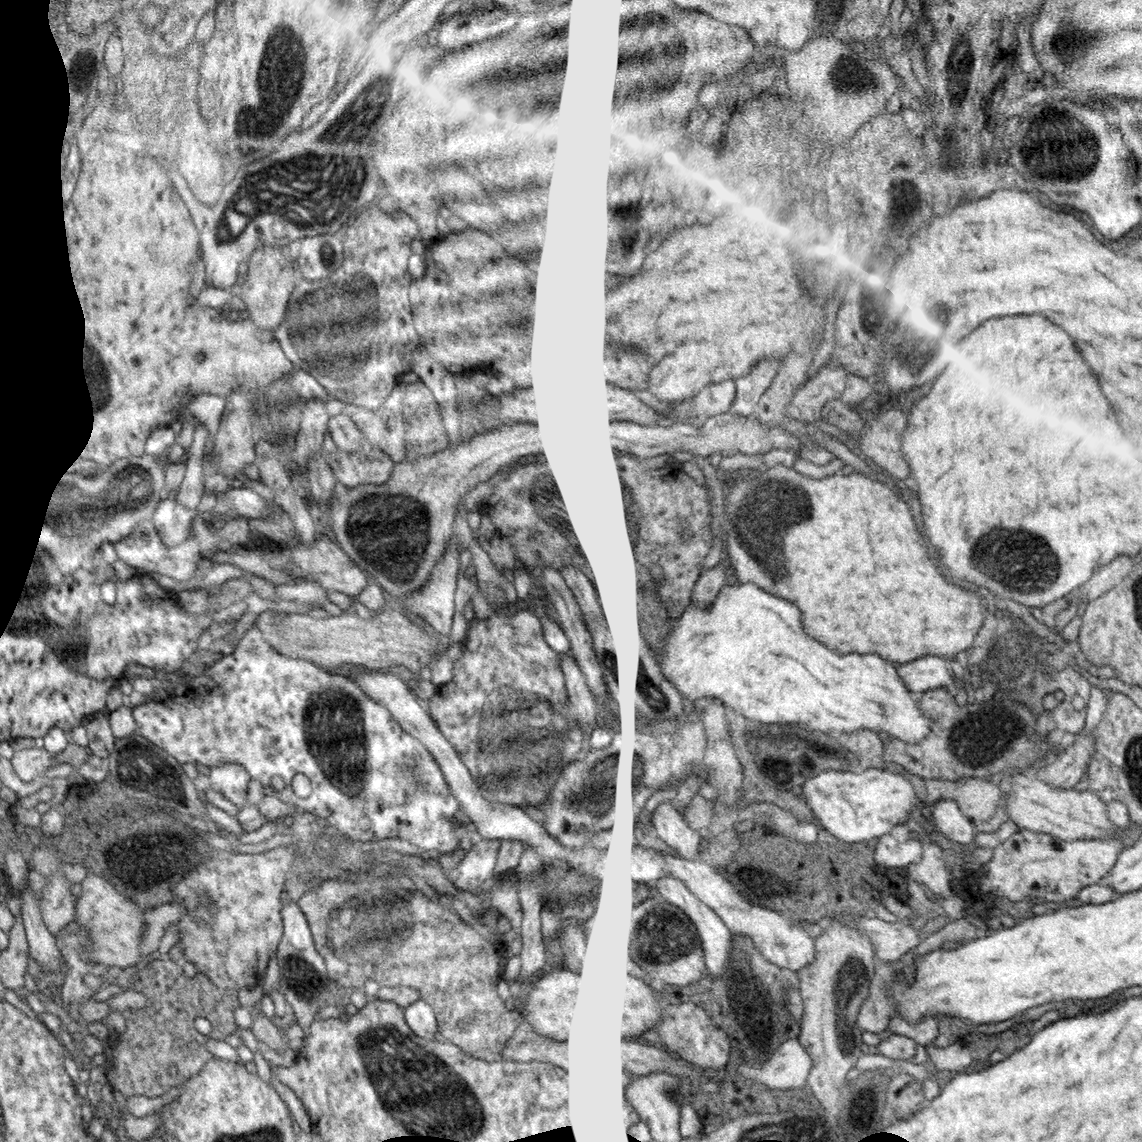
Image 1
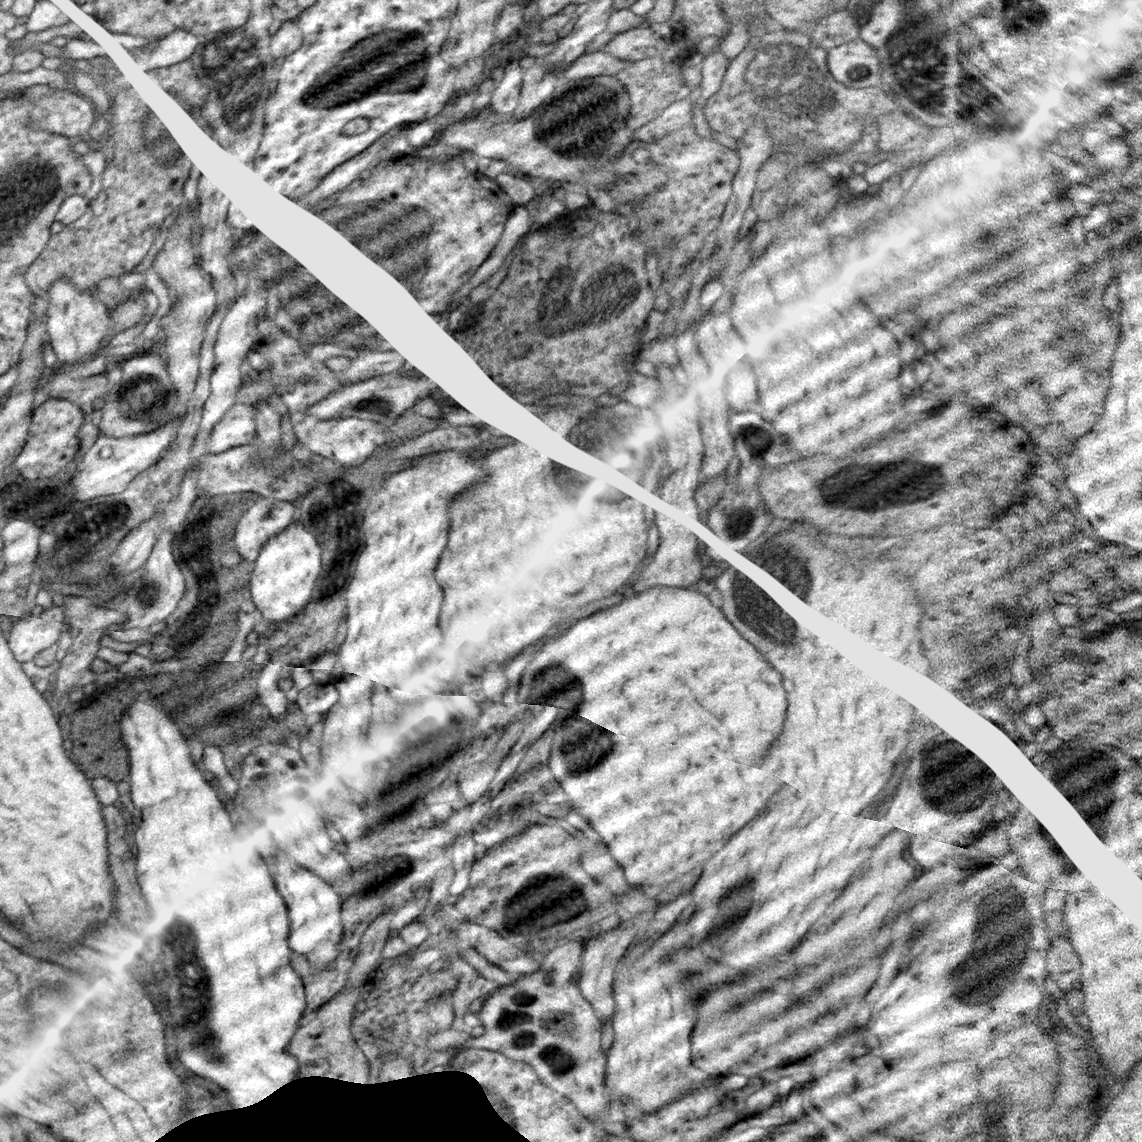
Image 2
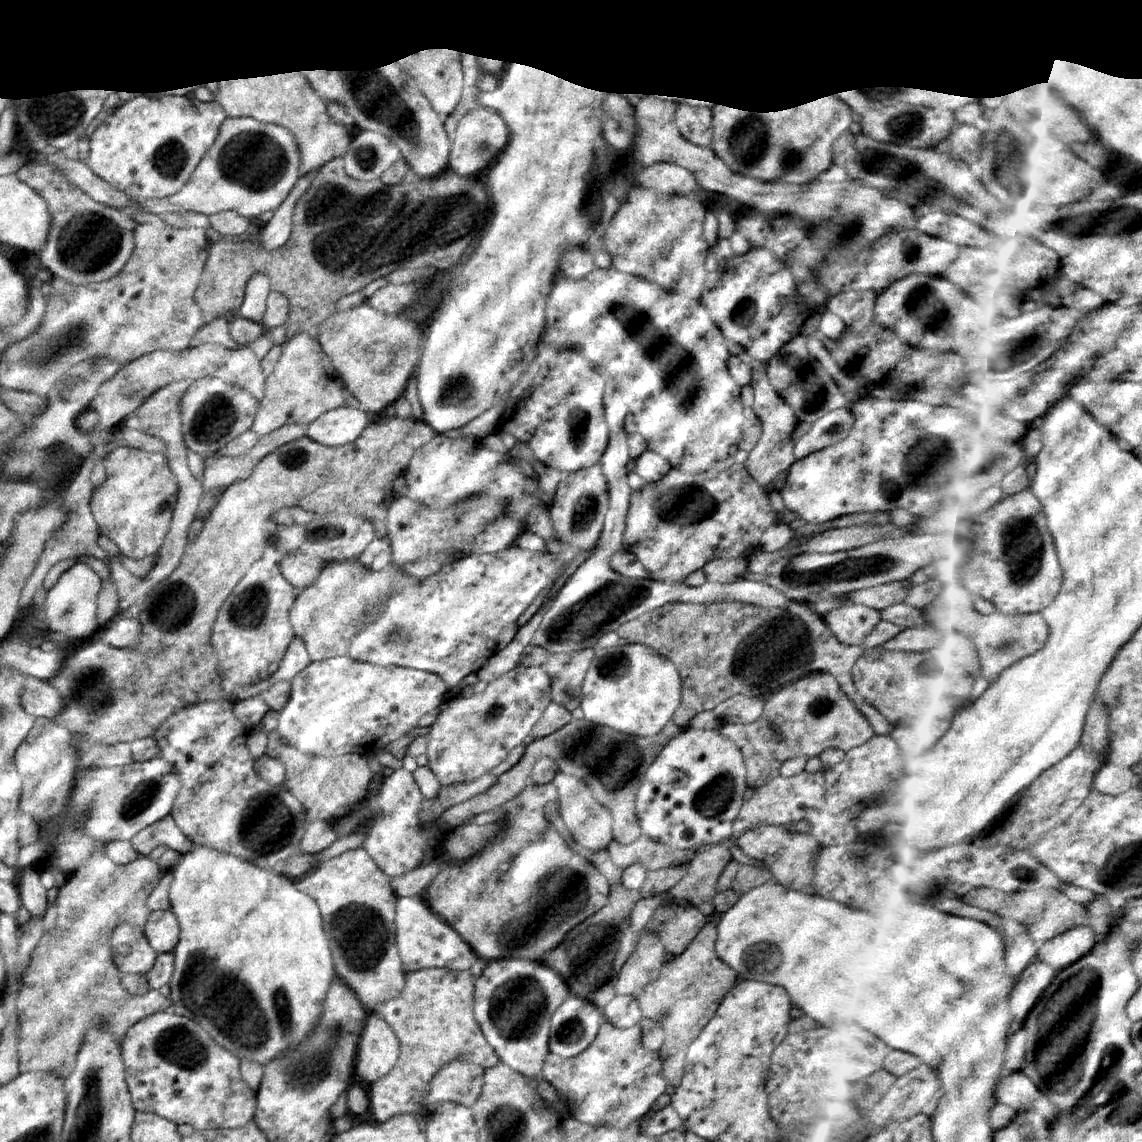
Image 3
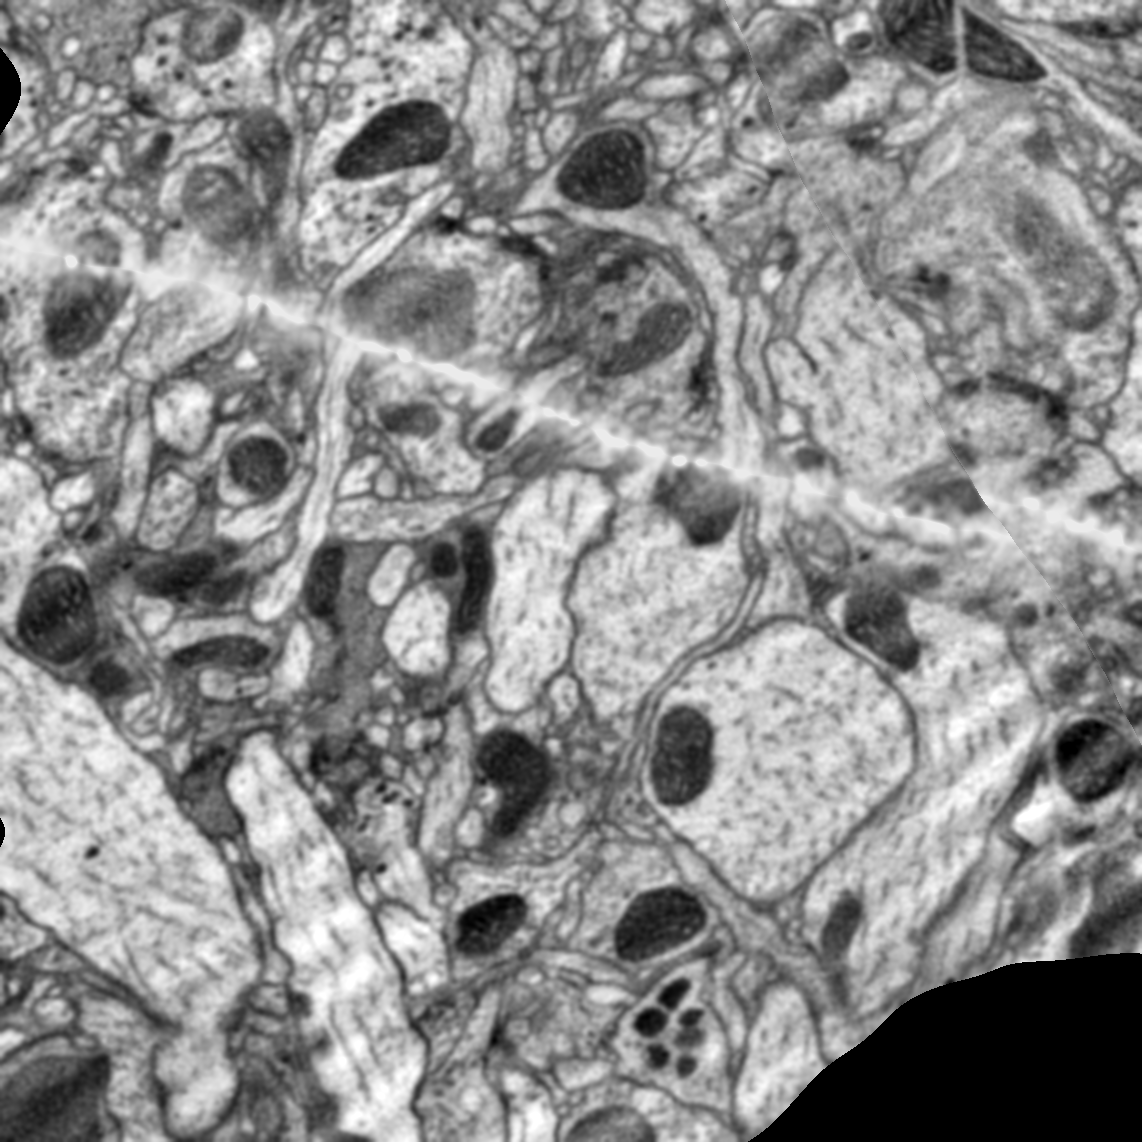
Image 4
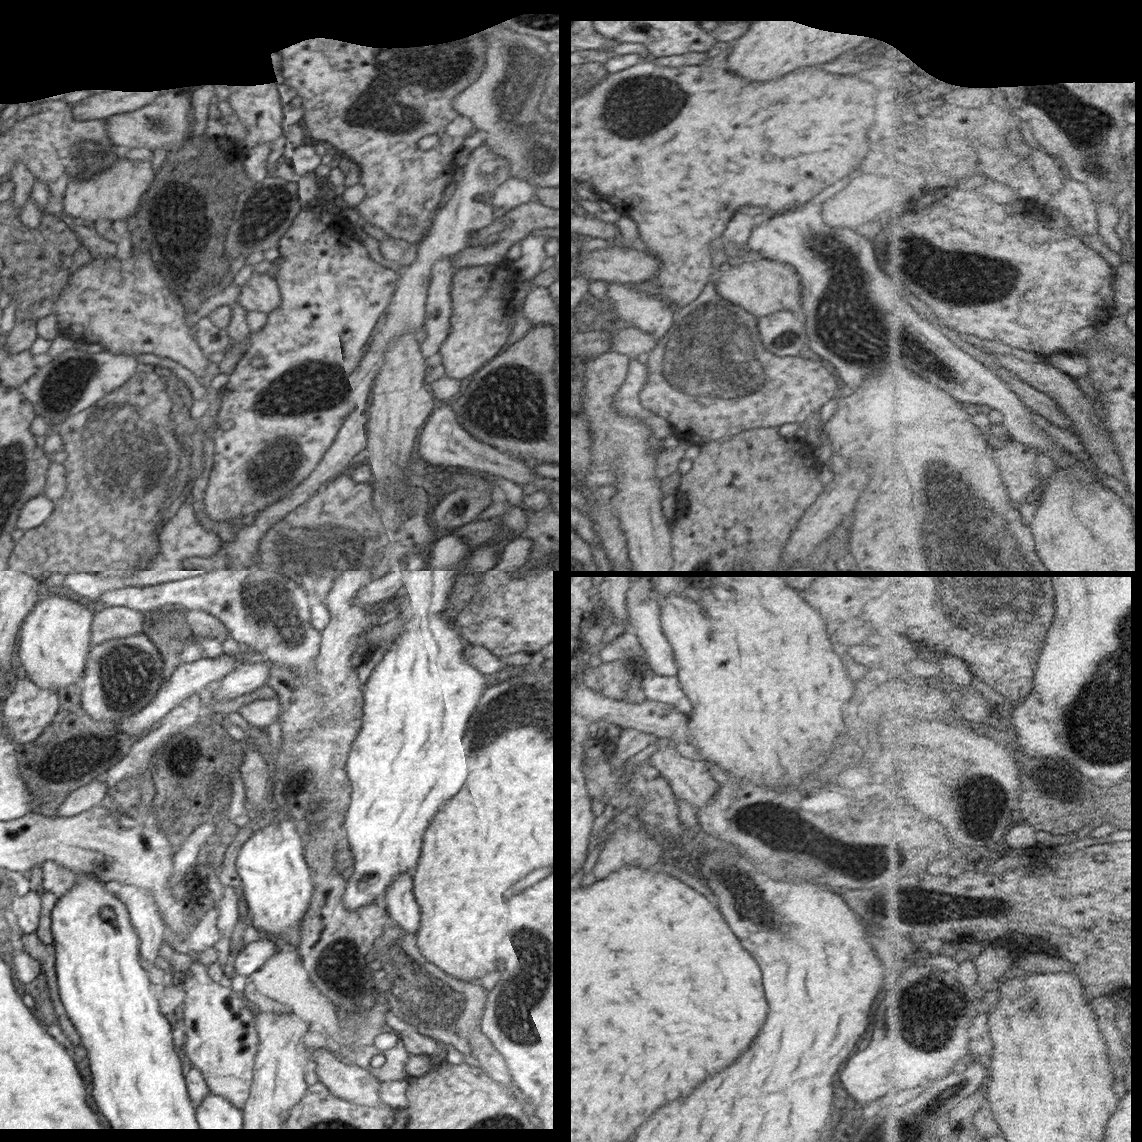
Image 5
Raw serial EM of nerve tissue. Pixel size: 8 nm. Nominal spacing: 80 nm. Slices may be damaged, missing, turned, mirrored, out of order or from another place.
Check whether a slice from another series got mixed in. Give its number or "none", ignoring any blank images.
3

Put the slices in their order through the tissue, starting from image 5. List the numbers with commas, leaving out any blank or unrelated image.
5, 1, 4, 2

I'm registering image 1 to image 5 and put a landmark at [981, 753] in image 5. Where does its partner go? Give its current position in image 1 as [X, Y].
[801, 78]

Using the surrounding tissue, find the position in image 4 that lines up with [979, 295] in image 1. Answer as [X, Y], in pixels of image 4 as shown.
[933, 705]

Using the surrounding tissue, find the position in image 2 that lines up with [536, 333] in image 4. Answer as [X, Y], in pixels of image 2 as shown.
[482, 283]

